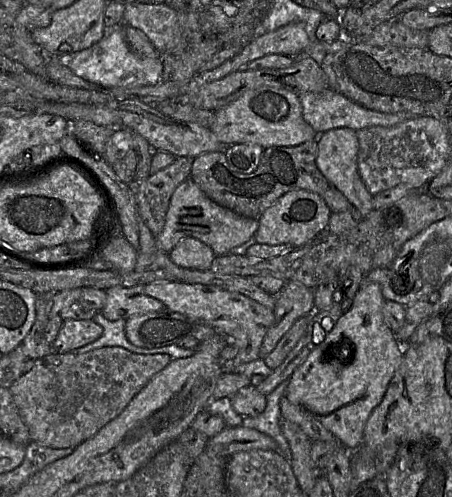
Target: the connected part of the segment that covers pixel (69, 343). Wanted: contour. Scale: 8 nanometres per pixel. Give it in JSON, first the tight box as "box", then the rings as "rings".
{"box":[51,320,103,353],"rings":[[[63,320],[57,337],[51,344],[56,353],[66,353],[97,340],[103,328],[91,320]]]}

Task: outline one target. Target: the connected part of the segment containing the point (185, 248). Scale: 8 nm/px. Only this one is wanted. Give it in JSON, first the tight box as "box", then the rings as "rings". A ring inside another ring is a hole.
{"box":[168,238,216,271],"rings":[[[194,238],[182,239],[168,256],[178,267],[198,271],[209,270],[216,257],[208,245]]]}

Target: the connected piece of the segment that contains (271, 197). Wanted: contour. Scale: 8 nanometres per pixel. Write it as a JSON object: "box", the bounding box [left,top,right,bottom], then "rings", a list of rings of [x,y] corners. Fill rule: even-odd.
{"box":[190,141,353,220],"rings":[[[308,141],[298,146],[274,146],[263,149],[257,169],[246,175],[233,174],[224,151],[207,152],[194,158],[190,173],[194,183],[218,205],[236,214],[259,220],[267,208],[285,193],[303,189],[318,194],[332,213],[353,208],[346,197],[320,172],[316,165],[317,142]]]}

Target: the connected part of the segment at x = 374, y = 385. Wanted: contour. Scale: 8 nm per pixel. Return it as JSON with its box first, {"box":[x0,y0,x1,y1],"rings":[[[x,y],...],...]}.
{"box":[285,282,404,451],"rings":[[[364,282],[348,311],[338,319],[324,341],[316,346],[307,359],[292,373],[285,390],[285,396],[292,404],[312,413],[315,419],[350,451],[362,445],[367,420],[383,400],[403,356],[404,346],[384,322],[382,314],[384,302],[380,285],[375,282]]]}

